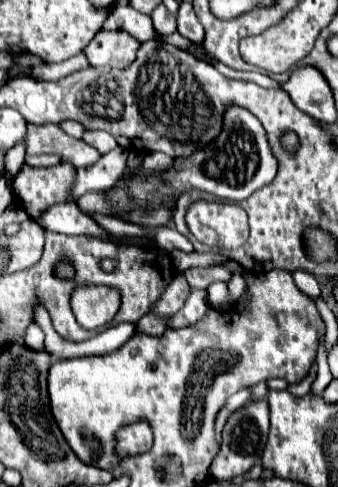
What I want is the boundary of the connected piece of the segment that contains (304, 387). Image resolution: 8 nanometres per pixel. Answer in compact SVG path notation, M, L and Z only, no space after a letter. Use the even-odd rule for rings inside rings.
M314 363L312 369L310 369L310 373L300 383L288 386L289 392L295 392L295 395L299 395L300 392L300 397L307 395L310 392L311 384L316 378L317 370L318 366Z

